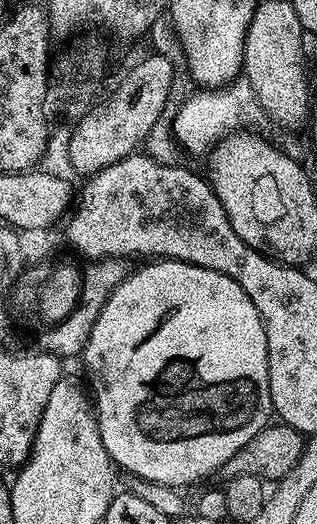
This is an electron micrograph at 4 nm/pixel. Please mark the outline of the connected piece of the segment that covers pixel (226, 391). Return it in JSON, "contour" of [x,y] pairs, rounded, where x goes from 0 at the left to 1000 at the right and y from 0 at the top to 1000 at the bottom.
{"contour":[[[555,492],[476,496],[467,508],[442,515],[416,513],[385,542],[353,557],[344,573],[319,588],[300,622],[256,677],[256,689],[274,697],[287,712],[287,737],[293,746],[293,773],[312,800],[319,840],[331,847],[338,866],[353,884],[379,899],[404,897],[429,914],[492,920],[495,924],[587,931],[637,912],[653,912],[666,903],[700,899],[710,884],[741,868],[811,824],[823,824],[845,811],[858,796],[861,777],[855,750],[849,748],[849,695],[842,693],[842,643],[823,603],[785,573],[785,565],[722,527],[681,515],[612,508],[593,500],[565,500]]]}

